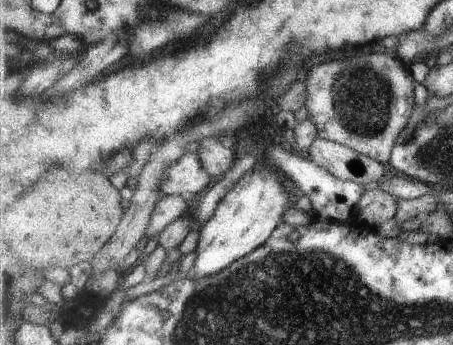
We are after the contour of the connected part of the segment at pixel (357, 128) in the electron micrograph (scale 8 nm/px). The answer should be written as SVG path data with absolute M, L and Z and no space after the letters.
M387 52L341 58L315 65L307 80L310 97L306 106L309 118L317 122L321 138L337 141L386 166L391 165L393 151L405 135L405 128L409 126L409 120L418 106L416 88L419 83L411 74L410 67L404 59Z

